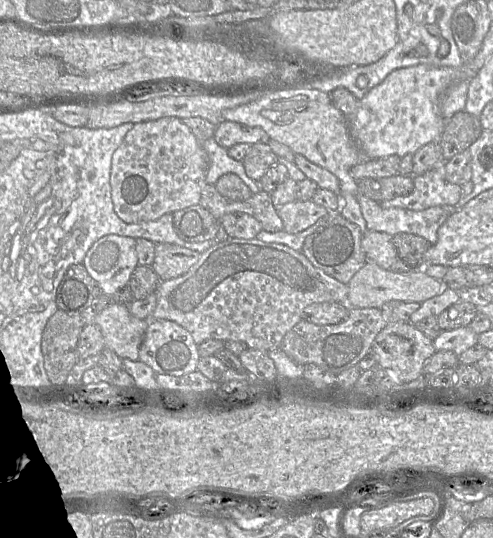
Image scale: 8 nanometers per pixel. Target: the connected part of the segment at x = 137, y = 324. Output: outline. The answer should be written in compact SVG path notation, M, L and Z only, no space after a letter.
M113 303L94 318L103 334L105 346L122 359L139 360L140 347L150 320L131 314L129 304Z

